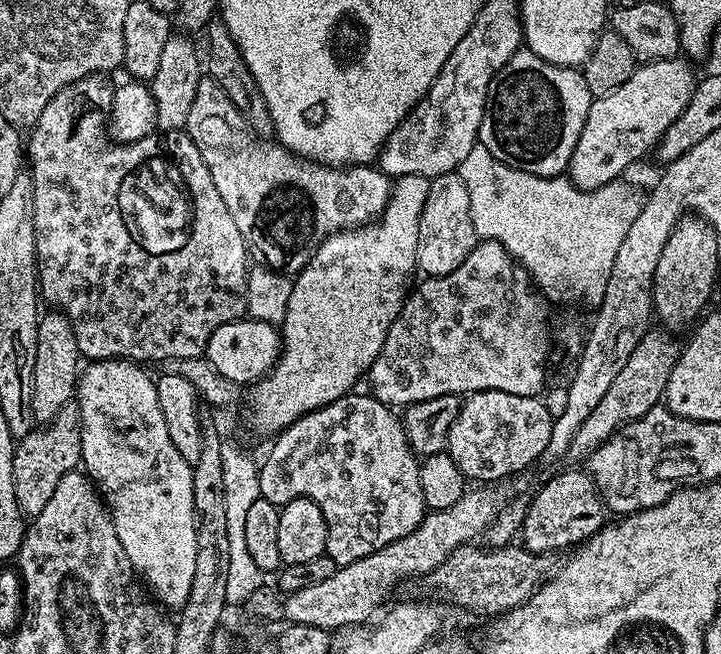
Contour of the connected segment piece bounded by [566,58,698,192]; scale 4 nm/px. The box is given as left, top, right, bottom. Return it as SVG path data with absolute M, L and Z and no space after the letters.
M684 58L641 63L618 90L593 99L566 173L576 187L593 192L611 180L619 180L635 160L655 149L662 134L666 134L669 126L686 110L698 83L698 76L687 63L691 64Z

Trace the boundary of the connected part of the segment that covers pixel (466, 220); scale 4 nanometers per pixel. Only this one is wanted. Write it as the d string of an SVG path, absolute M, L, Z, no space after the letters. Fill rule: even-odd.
M459 171L431 177L426 206L422 206L418 222L417 269L421 273L424 271L425 277L450 274L458 270L462 262L466 262L466 254L474 250L477 242L478 229L470 202L470 190L466 190L466 182L462 182Z

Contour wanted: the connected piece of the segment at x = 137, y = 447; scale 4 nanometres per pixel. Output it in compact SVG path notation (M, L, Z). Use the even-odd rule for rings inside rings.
M117 358L89 363L79 373L74 403L80 408L82 422L80 459L83 471L98 485L98 491L112 513L118 542L122 542L122 550L126 550L126 558L130 558L133 573L146 588L148 583L147 591L165 609L179 610L184 607L186 598L190 598L194 554L198 554L192 465L174 450L174 442L170 442L170 433L166 431L166 418L162 418L162 406L158 406L155 379L140 368L143 367L139 363Z

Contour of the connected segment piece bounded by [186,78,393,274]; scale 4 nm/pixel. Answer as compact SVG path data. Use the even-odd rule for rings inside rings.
M201 78L198 82L197 93L194 94L194 103L190 105L190 118L186 129L188 136L198 146L198 154L202 154L202 162L210 170L210 178L214 178L214 186L218 186L218 194L222 194L222 202L226 202L226 210L230 218L234 218L234 223L238 226L238 234L242 234L244 244L248 247L248 255L257 265L265 268L272 268L275 272L285 274L295 274L302 271L313 254L316 253L316 247L322 243L327 236L333 236L335 232L345 232L347 228L359 228L373 220L384 211L388 204L388 197L392 194L393 181L385 176L376 166L333 166L330 164L318 164L311 160L305 160L303 156L297 156L295 152L289 152L283 144L272 138L258 138L256 133L248 126L248 119L240 113L240 108L226 98L226 90L218 86L210 78Z

